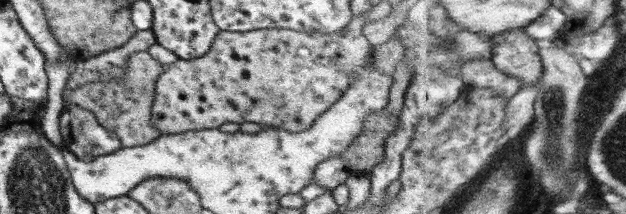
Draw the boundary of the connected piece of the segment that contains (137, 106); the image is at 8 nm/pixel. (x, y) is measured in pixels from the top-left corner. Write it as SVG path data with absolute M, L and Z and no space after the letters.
M147 52L130 54L126 62L126 73L122 78L114 78L114 81L97 80L76 90L64 89L62 95L65 105L78 105L82 109L88 109L101 127L109 129L110 133L119 137L124 148L146 145L161 136L161 131L152 127L150 117L156 83L165 69L165 65L158 63Z

